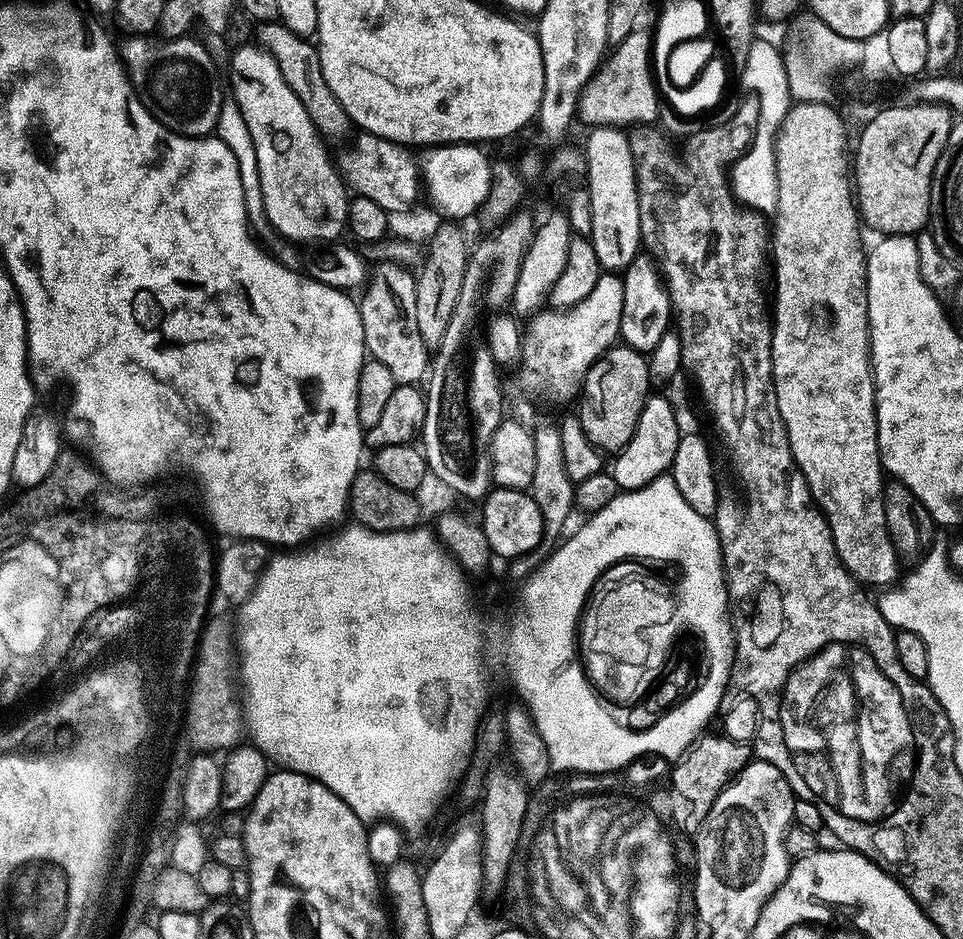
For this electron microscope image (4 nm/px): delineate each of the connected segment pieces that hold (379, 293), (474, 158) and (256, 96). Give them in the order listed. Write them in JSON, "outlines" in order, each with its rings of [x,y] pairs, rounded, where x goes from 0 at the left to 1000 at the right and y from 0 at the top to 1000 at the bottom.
{"outlines":[[[[391,280],[388,288],[380,307],[382,313],[372,322],[381,378],[397,386],[412,409],[435,410],[447,396],[447,368],[434,351],[430,331],[432,295],[423,284],[409,280]]],[[[458,153],[443,159],[438,166],[438,192],[442,197],[442,209],[445,209],[448,220],[454,224],[458,231],[478,232],[474,230],[486,230],[497,227],[498,220],[505,215],[505,207],[509,207],[509,190],[511,177],[508,167],[503,167],[502,157],[494,153]]],[[[266,45],[243,52],[237,81],[241,84],[240,105],[251,117],[255,138],[264,147],[268,194],[272,198],[278,239],[287,242],[283,244],[296,256],[312,262],[328,260],[331,256],[352,257],[361,241],[363,201],[352,178],[341,167],[342,154],[326,130],[322,130],[318,113],[297,92],[297,83],[293,83],[293,75],[289,75],[282,56]]]]}

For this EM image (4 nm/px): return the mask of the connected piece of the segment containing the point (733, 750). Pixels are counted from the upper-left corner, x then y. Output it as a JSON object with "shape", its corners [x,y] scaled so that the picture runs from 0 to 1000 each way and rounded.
{"shape":[[[728,782],[696,818],[696,842],[699,856],[696,873],[702,881],[715,888],[727,885],[727,878],[736,867],[746,846],[750,846],[753,837],[759,831],[764,830],[771,819],[779,812],[777,792],[762,790],[751,782],[735,783]]]}

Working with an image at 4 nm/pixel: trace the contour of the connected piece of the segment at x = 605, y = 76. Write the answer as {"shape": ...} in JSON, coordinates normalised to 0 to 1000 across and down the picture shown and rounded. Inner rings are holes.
{"shape":[[[661,28],[634,54],[611,85],[611,91],[602,98],[601,131],[603,129],[611,132],[610,134],[679,131],[687,106],[683,101],[683,89],[679,84],[678,69],[675,67],[678,39],[673,34],[669,35],[668,29]]]}

